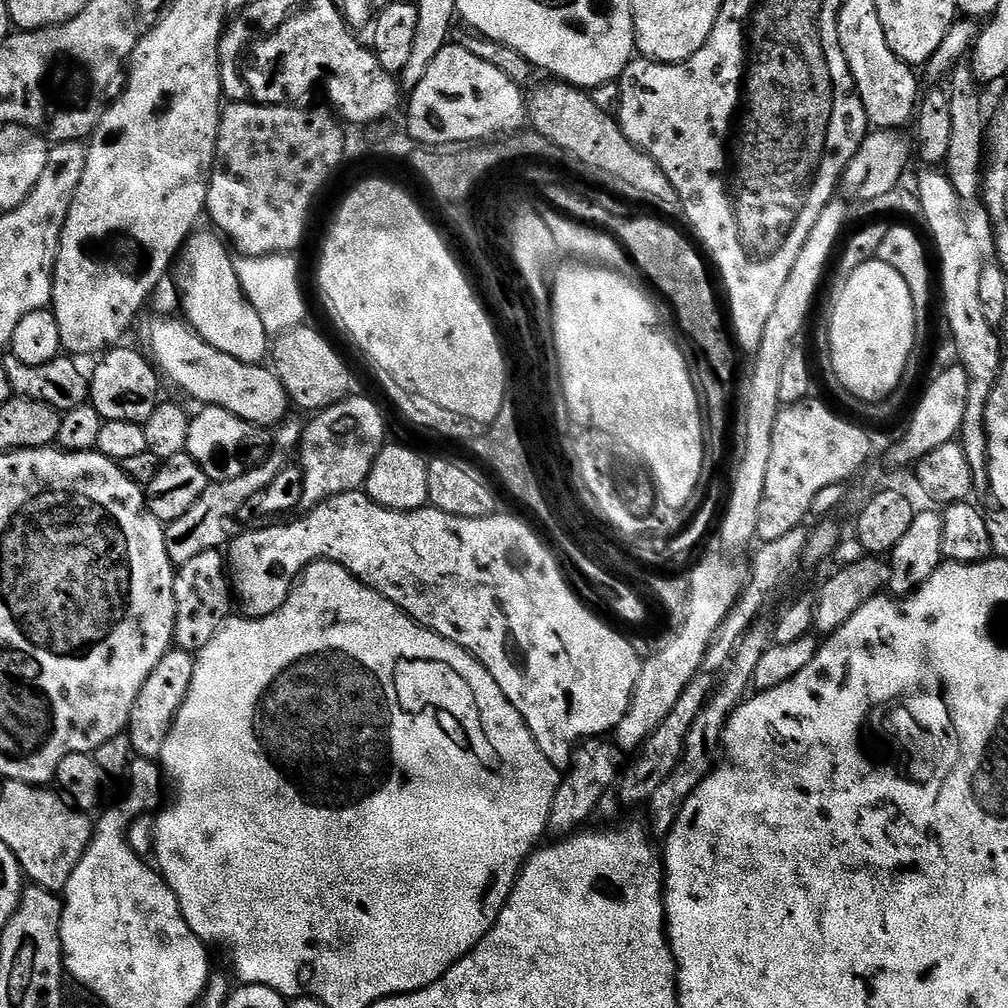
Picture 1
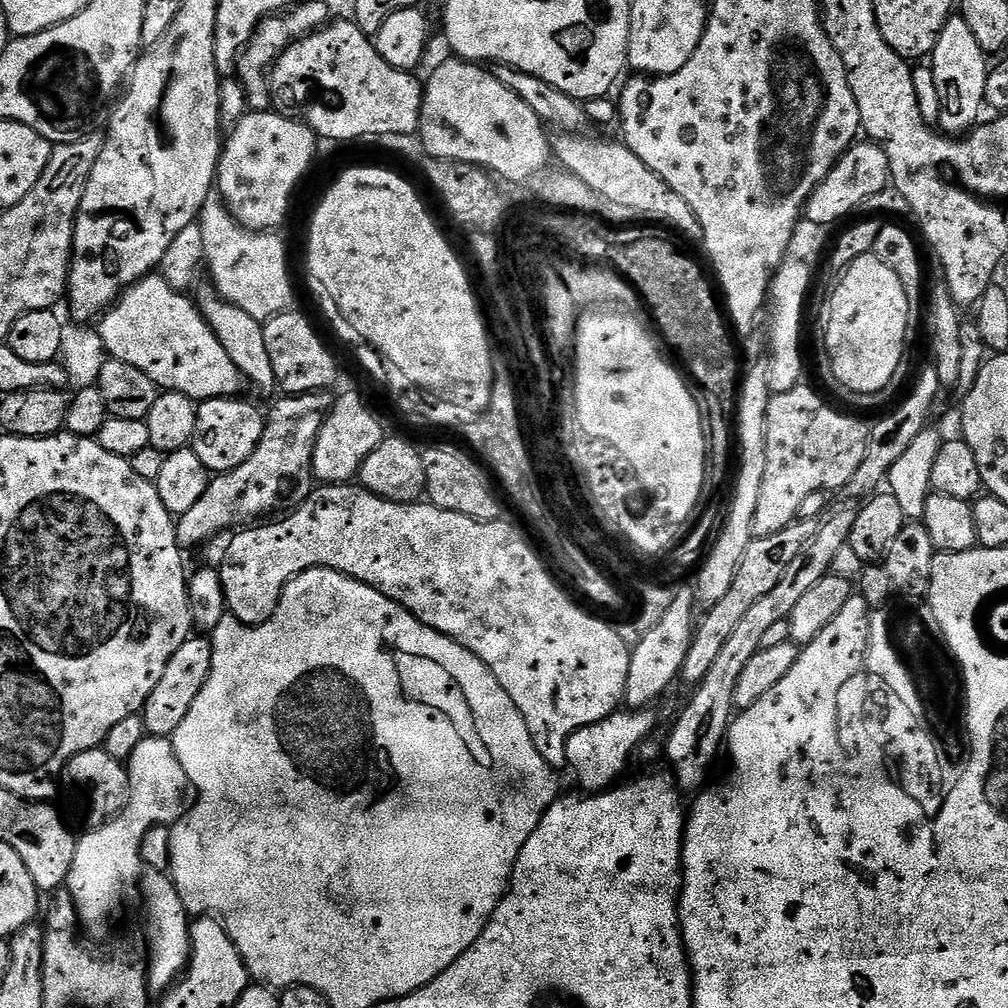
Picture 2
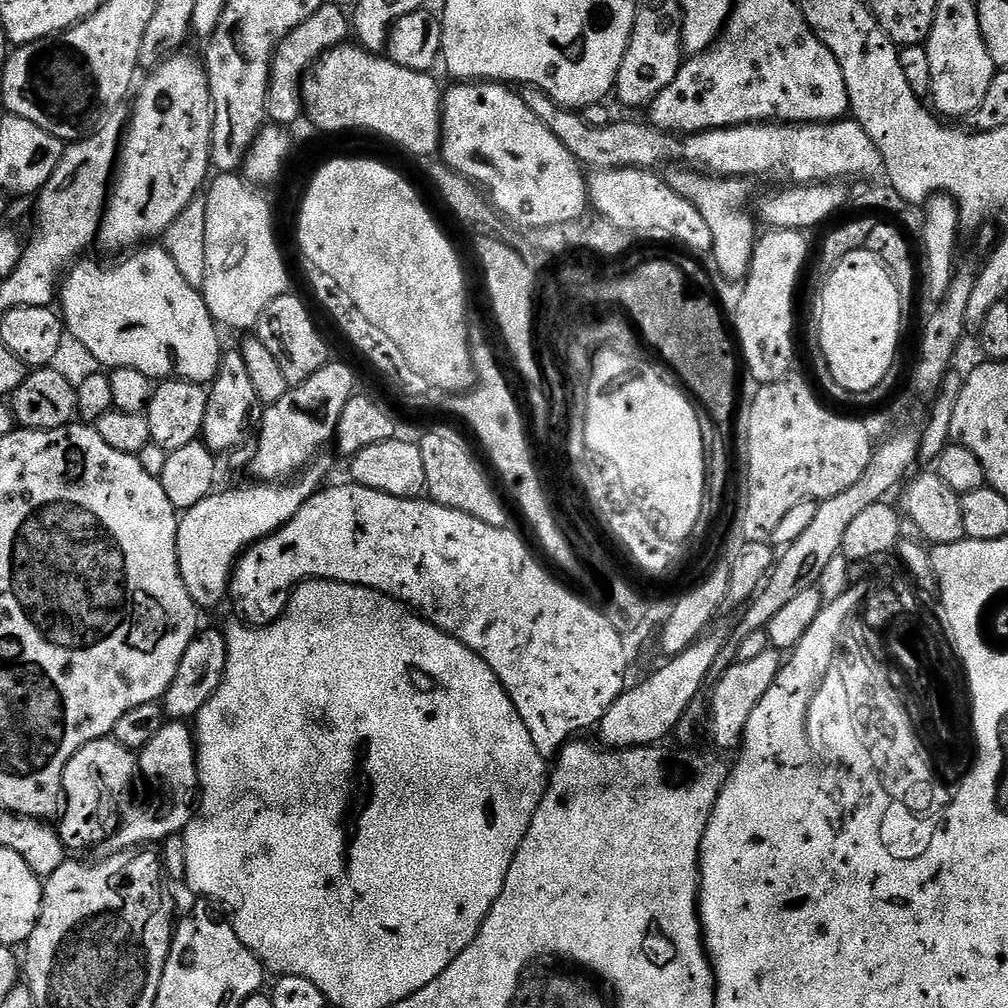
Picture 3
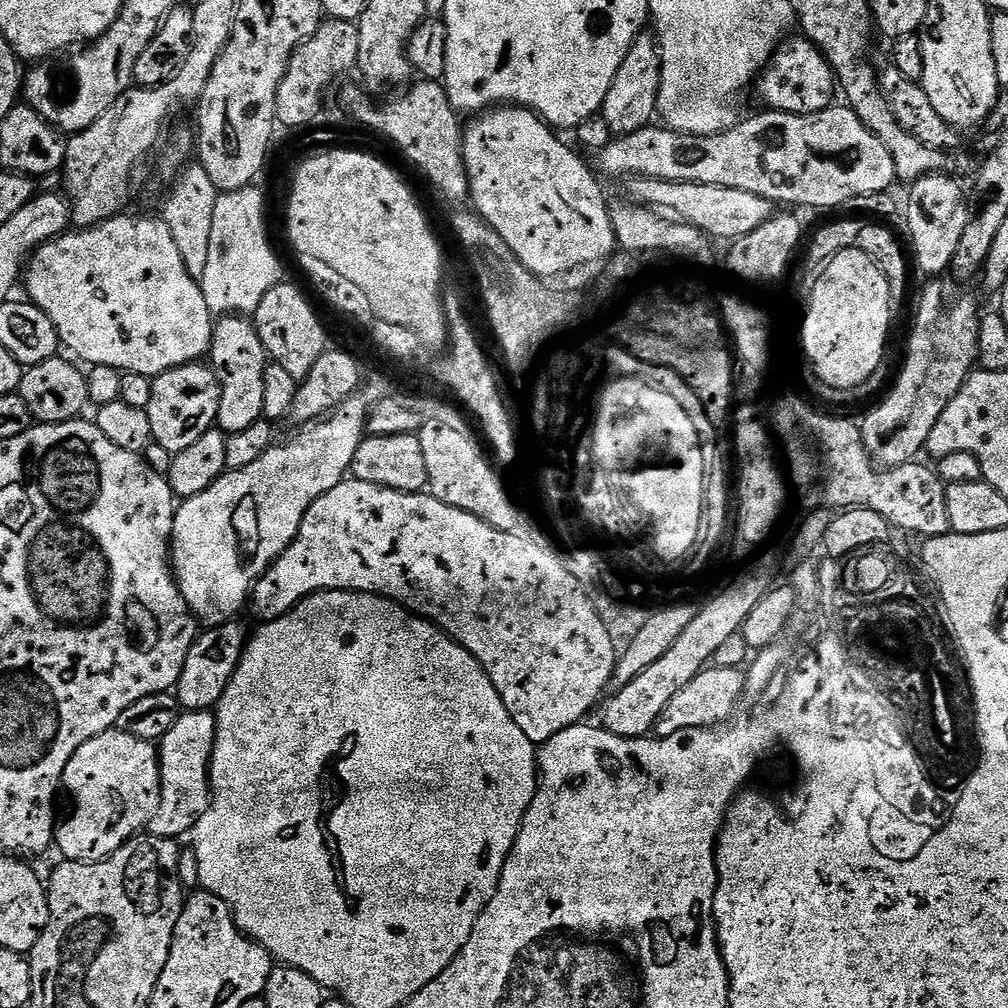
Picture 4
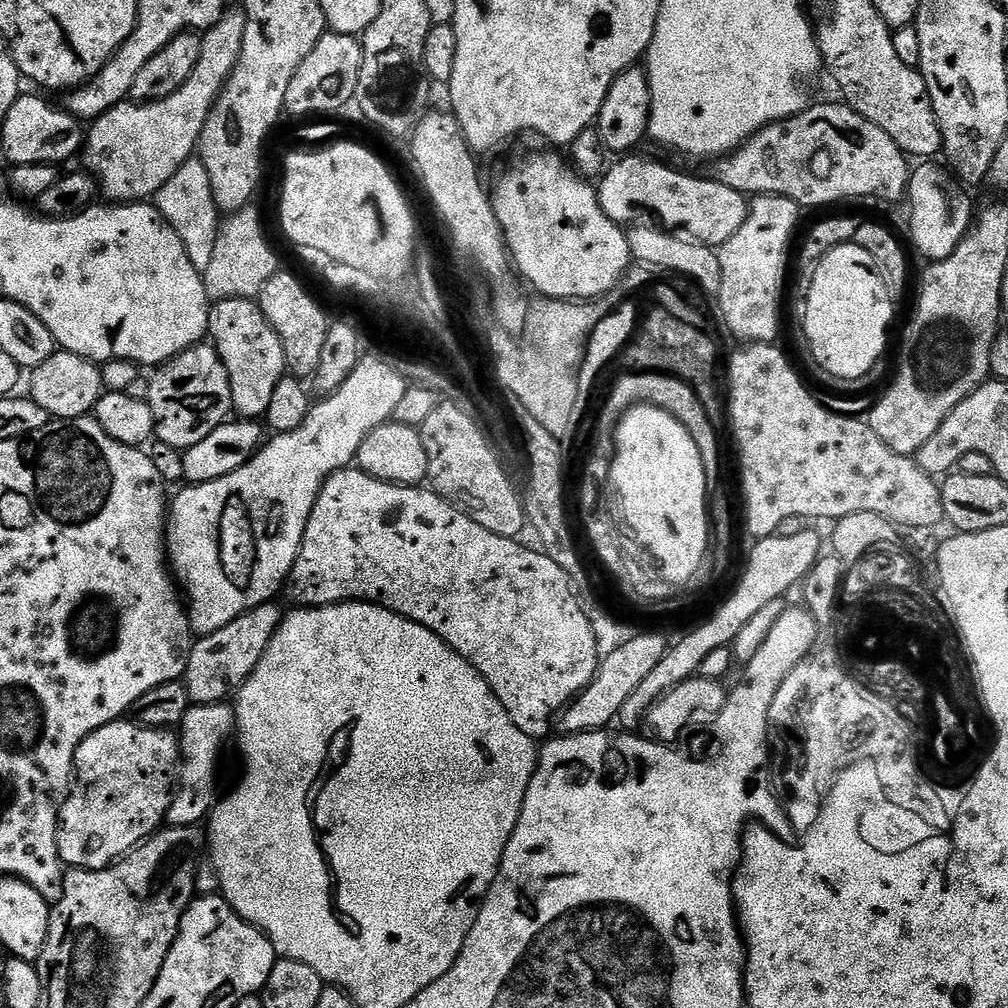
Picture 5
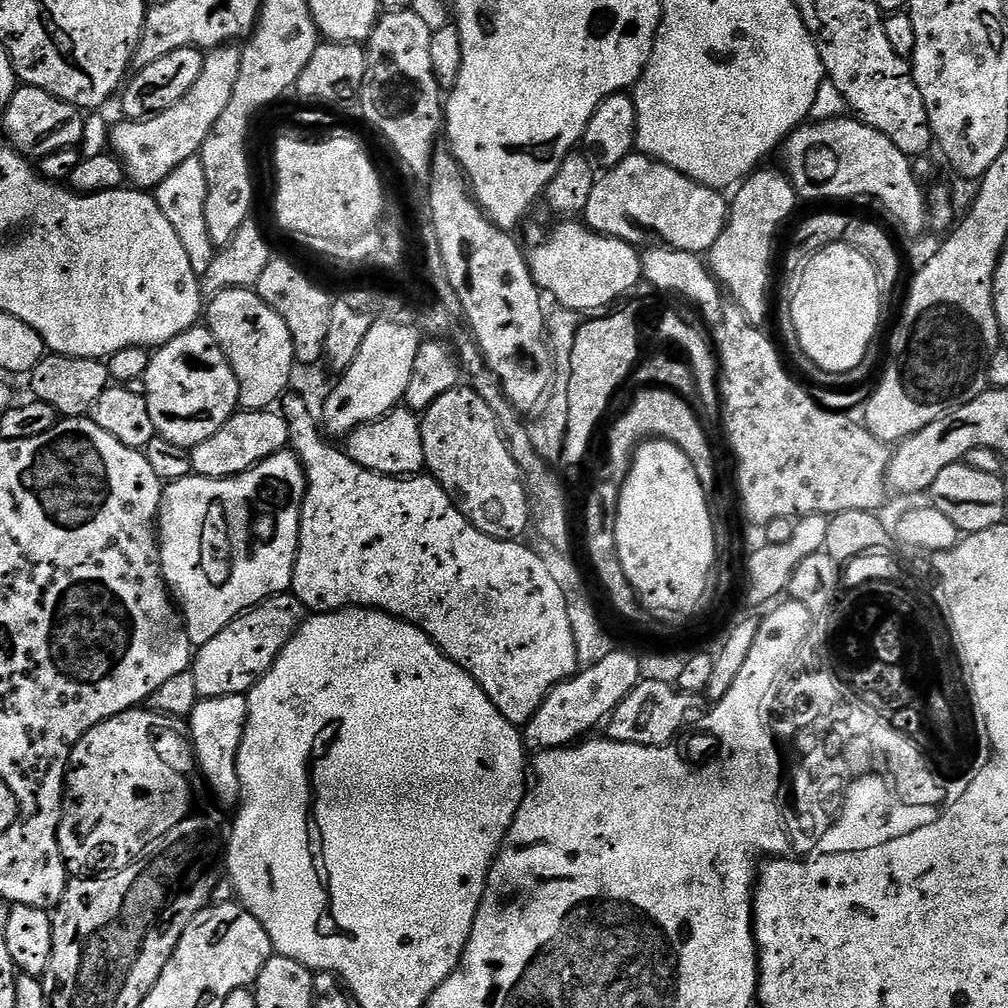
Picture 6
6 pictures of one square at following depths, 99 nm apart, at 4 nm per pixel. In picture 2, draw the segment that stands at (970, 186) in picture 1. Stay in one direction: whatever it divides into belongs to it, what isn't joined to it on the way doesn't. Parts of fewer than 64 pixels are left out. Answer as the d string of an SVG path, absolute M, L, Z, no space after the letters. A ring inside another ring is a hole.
M958 14L949 16L930 55L930 67L934 82L938 85L939 127L945 133L967 133L981 119L980 111L985 111L986 108L984 95L988 89L988 60L989 57L982 46L978 46L978 41L974 39L974 34L970 31L970 26L966 26L964 19Z

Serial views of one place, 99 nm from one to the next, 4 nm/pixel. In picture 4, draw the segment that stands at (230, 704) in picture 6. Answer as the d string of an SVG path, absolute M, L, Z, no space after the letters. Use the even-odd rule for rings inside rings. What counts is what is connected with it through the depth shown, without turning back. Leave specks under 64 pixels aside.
M181 711L178 722L166 730L164 737L158 741L160 753L160 801L149 818L147 831L153 836L180 838L180 835L191 833L196 825L196 817L201 816L208 808L210 799L210 769L212 766L212 751L216 741L216 714L215 711L202 712Z

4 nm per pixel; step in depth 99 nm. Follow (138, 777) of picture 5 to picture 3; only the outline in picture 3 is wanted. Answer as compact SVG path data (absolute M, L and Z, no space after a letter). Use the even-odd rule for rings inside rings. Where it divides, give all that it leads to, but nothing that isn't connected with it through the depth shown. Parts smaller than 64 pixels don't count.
M111 738L90 742L86 746L82 746L82 750L78 750L78 754L74 754L74 758L70 758L64 771L62 819L59 821L61 824L58 824L60 841L64 843L65 849L69 853L84 854L80 852L94 847L95 844L103 845L122 827L122 821L125 819L124 811L127 810L128 803L132 800L132 783L137 783L137 780L138 760L133 749L122 746Z

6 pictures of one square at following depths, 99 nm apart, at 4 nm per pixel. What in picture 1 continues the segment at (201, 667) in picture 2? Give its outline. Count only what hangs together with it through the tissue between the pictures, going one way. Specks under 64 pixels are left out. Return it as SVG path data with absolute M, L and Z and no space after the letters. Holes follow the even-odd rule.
M173 647L164 655L162 662L154 666L150 678L146 678L146 683L142 685L142 690L138 690L138 698L134 698L134 708L130 710L126 729L128 741L137 757L146 760L156 760L159 757L178 710L190 690L190 678L194 678L195 665L193 653Z

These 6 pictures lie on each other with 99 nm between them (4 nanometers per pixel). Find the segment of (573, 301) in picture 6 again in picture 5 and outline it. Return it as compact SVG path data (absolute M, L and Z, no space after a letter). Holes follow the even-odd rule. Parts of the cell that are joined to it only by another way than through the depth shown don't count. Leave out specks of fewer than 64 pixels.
M524 156L500 176L491 189L492 209L502 226L511 263L537 288L539 295L554 300L594 300L606 294L633 263L628 232L615 224L600 205L597 189L577 174L560 156Z

